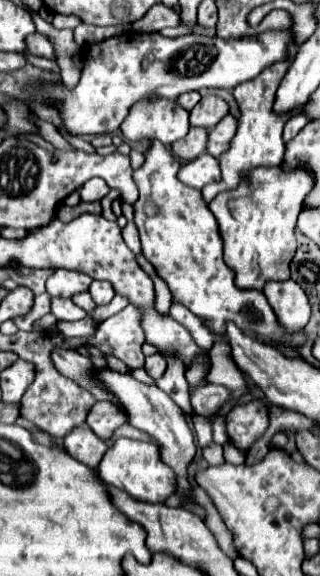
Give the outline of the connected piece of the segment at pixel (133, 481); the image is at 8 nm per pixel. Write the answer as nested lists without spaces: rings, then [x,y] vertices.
[[[119,438],[113,448],[109,448],[99,464],[99,476],[105,484],[125,490],[129,496],[141,502],[163,504],[177,490],[177,474],[171,466],[161,460],[159,448],[151,442],[139,442],[129,438]]]

